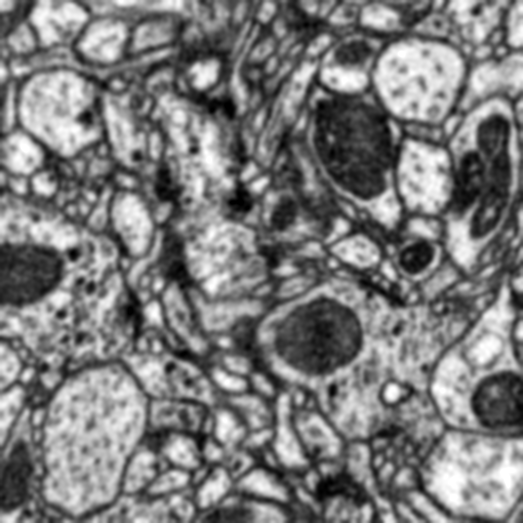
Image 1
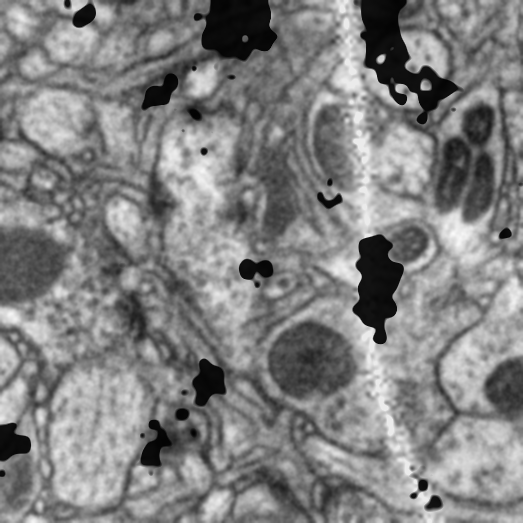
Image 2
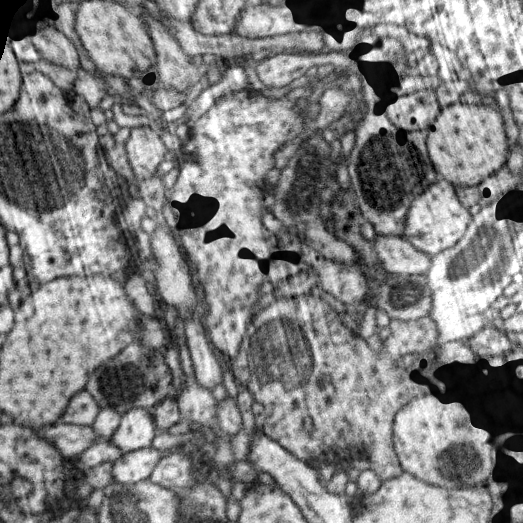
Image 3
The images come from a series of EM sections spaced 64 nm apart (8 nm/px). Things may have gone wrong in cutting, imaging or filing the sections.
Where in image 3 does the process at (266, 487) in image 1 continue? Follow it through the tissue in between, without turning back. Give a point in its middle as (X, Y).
(174, 471)

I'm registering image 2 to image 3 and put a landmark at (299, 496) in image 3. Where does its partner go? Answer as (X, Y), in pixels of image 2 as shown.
(372, 487)

